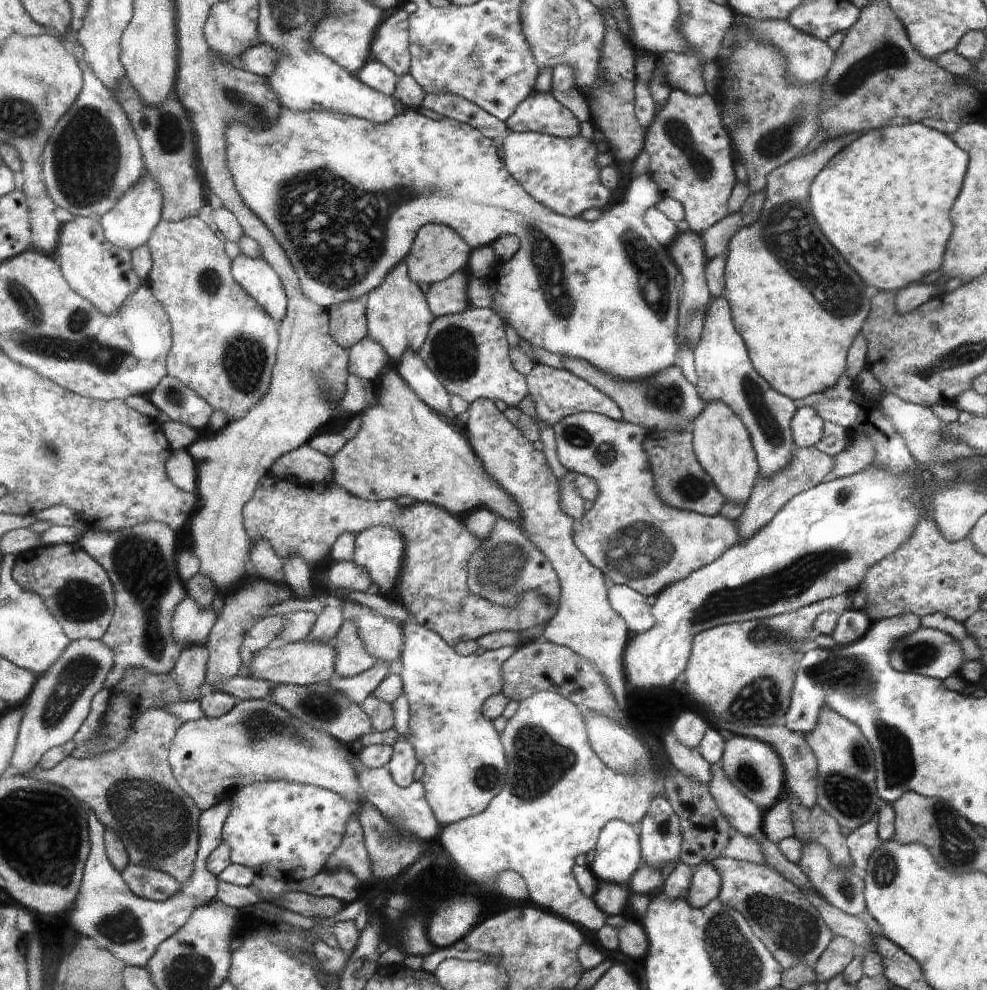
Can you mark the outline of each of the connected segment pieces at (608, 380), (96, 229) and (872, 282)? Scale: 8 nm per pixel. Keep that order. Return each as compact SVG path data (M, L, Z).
M562 358L564 368L576 377L594 385L594 388L600 392L606 393L612 400L620 406L621 412L624 414L624 421L636 426L644 426L650 428L651 431L660 432L684 432L690 429L691 424L698 418L698 414L704 410L705 402L700 398L696 387L694 387L682 374L682 370L678 366L672 366L668 370L662 370L650 378L642 378L642 380L618 380L614 376L610 376L608 372L598 370L596 366L592 366L586 360L578 360L578 358Z
M76 217L64 224L62 238L55 257L60 262L70 286L84 296L106 316L118 314L130 296L136 294L145 282L135 272L133 250L110 244L100 220L94 217Z
M910 123L870 129L847 143L816 177L809 188L810 208L822 232L834 240L833 248L854 264L854 270L868 286L878 291L898 292L920 283L924 276L942 266L952 234L950 208L962 190L967 171L969 154L950 136L928 125Z

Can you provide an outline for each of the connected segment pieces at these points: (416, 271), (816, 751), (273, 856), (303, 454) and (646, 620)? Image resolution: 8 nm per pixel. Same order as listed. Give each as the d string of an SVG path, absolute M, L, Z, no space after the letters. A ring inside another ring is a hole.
M426 224L417 233L412 251L404 261L408 265L410 280L416 284L432 285L449 279L456 270L462 270L468 264L468 256L470 256L470 245L466 244L466 241L462 240L452 228L442 224Z
M822 706L818 726L803 735L816 758L817 804L828 812L840 827L856 830L870 822L879 812L881 800L877 793L875 757L868 738L854 722L840 716L834 708Z
M278 779L274 782L254 782L235 793L224 830L224 843L228 842L232 848L232 862L252 869L255 875L269 875L286 883L306 880L325 869L326 860L334 855L334 850L345 839L346 824L354 812L348 800L324 788Z
M302 444L300 448L282 456L269 472L276 478L295 477L306 482L306 485L320 485L332 481L334 468L330 457L320 454L308 444Z
M614 584L610 590L609 604L629 625L630 632L642 633L650 631L656 621L652 607L646 602L646 597L625 585Z

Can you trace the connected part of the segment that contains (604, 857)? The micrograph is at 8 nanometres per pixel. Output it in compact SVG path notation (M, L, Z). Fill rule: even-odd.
M610 820L598 836L595 856L588 868L597 881L626 887L642 866L642 861L637 827L622 820Z

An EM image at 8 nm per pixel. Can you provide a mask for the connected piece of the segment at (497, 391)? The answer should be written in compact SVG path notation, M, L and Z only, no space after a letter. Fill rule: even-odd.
M470 308L470 310L464 310L459 314L450 314L450 316L442 316L430 324L428 339L422 344L420 353L418 356L424 359L424 364L430 368L430 370L438 377L438 380L445 386L446 392L454 393L456 396L460 396L466 404L470 405L472 402L478 400L478 398L486 398L486 400L492 400L492 402L502 401L506 403L508 408L516 408L520 404L520 400L524 396L528 396L527 383L524 376L520 376L516 370L512 367L512 362L509 361L509 344L506 339L505 328L503 320L490 308Z

